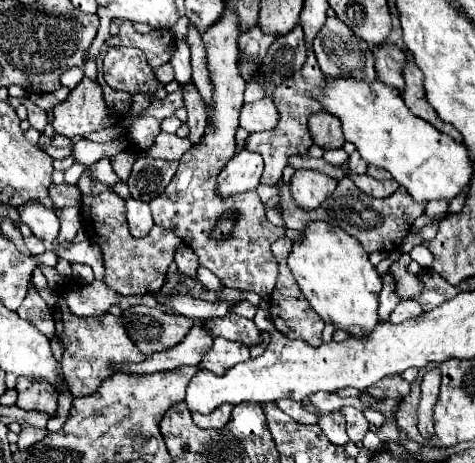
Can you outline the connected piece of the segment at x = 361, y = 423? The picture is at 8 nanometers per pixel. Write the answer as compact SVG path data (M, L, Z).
M342 407L340 413L346 419L346 433L348 433L350 441L360 443L364 439L364 435L366 435L370 423L364 419L364 415L356 407Z

